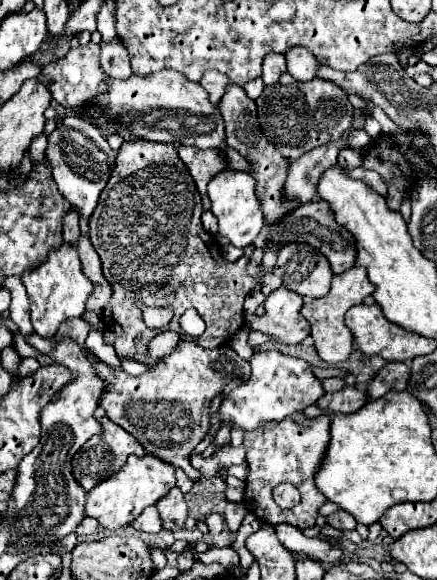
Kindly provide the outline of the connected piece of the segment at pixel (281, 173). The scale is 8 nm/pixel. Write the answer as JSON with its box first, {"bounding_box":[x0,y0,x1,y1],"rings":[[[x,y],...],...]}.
{"bounding_box":[220,85,300,225],"rings":[[[228,85],[226,93],[220,101],[220,113],[226,123],[226,143],[232,149],[236,149],[240,155],[248,157],[248,161],[252,163],[250,175],[256,181],[256,193],[258,193],[258,201],[262,205],[262,213],[266,217],[266,225],[274,225],[274,223],[282,221],[288,213],[292,213],[300,205],[298,205],[298,201],[282,201],[282,185],[286,181],[288,161],[286,161],[286,157],[282,157],[282,153],[278,153],[278,149],[262,133],[262,129],[258,125],[256,103],[244,93],[242,87]]]}

